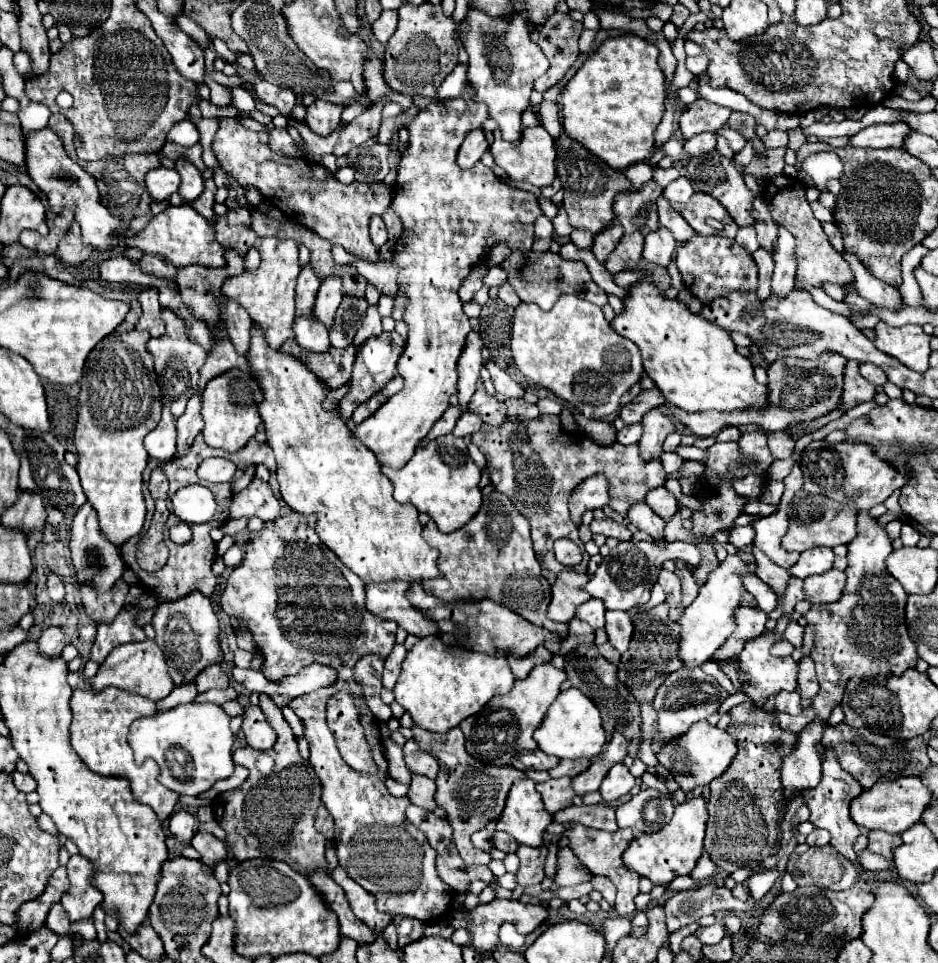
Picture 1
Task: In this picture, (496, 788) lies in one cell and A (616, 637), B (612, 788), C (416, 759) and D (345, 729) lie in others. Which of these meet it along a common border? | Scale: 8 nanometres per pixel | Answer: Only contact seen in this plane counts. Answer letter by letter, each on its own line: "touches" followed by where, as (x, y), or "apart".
A: apart
B: apart
C: touches (429, 753)
D: apart

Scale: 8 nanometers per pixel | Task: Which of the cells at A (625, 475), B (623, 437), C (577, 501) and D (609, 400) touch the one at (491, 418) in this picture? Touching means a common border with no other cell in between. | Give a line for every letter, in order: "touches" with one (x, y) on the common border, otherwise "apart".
A: touches (495, 425)
B: apart
C: apart
D: apart

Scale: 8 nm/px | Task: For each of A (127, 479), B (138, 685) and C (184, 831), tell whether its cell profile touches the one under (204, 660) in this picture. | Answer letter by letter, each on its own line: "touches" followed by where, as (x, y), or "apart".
A: apart
B: touches (165, 661)
C: apart

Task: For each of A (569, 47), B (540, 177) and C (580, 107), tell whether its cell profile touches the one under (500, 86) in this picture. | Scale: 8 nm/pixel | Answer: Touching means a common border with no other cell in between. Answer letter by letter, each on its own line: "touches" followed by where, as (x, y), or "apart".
A: touches (548, 62)
B: touches (507, 140)
C: apart

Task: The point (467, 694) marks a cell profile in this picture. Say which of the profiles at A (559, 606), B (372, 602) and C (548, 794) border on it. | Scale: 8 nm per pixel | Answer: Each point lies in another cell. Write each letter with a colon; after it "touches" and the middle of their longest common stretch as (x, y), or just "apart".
A: apart
B: touches (430, 635)
C: apart

